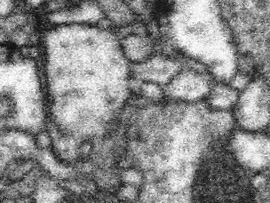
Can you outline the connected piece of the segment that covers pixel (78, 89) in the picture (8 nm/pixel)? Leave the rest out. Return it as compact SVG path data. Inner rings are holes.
M61 24L53 26L51 30L43 32L41 36L45 46L45 76L47 76L47 114L49 120L67 136L73 136L83 142L99 142L105 138L111 122L117 120L117 116L123 112L125 104L131 100L133 92L137 92L133 76L131 76L131 62L127 60L121 38L117 36L117 30L103 30L97 26L87 24Z

